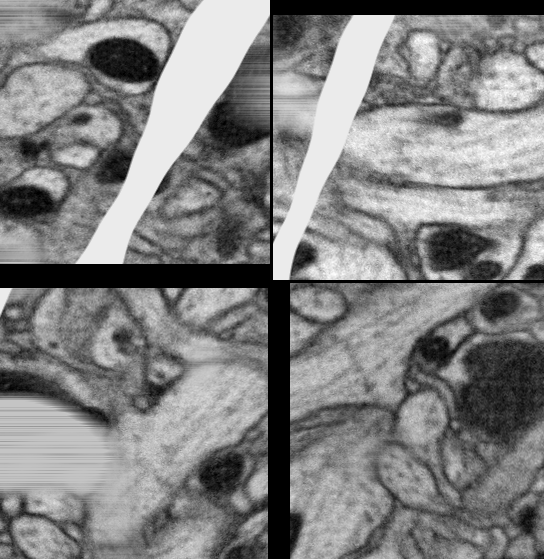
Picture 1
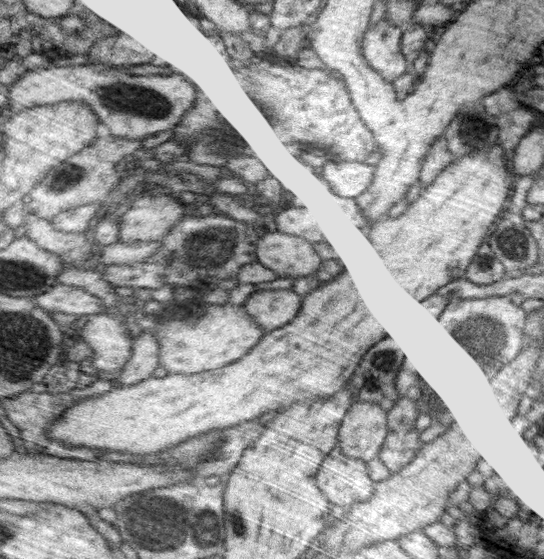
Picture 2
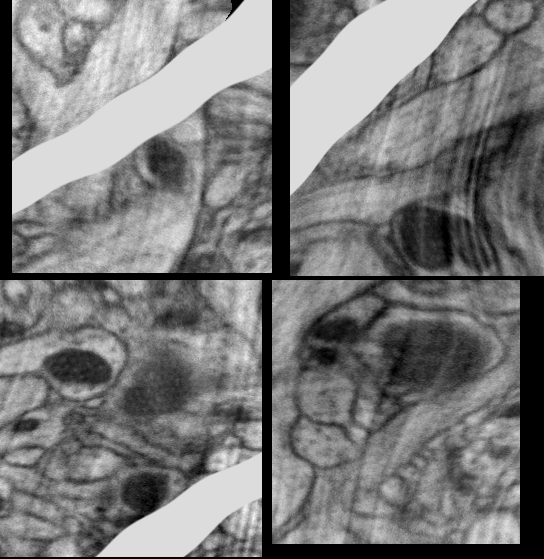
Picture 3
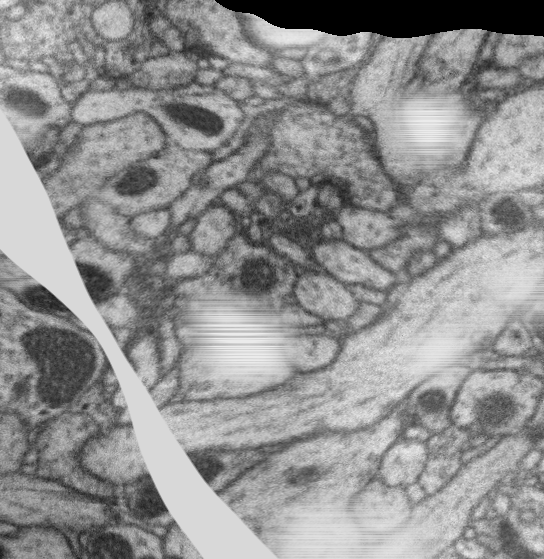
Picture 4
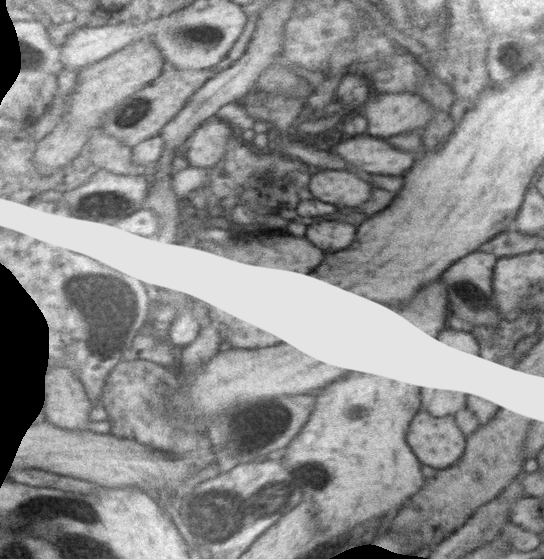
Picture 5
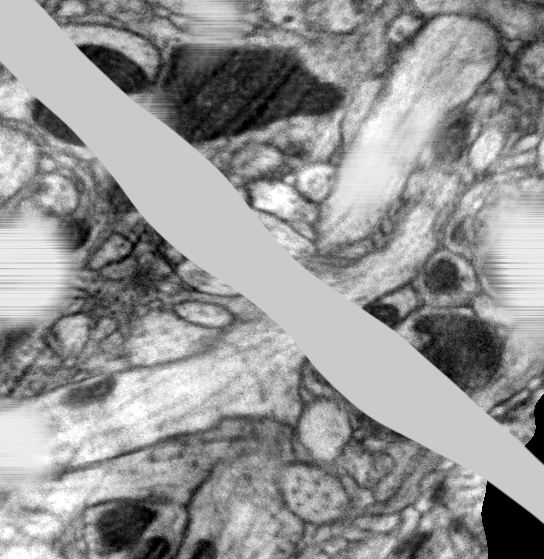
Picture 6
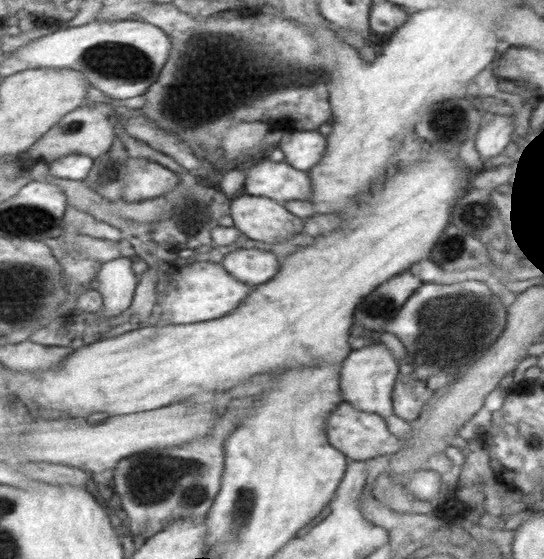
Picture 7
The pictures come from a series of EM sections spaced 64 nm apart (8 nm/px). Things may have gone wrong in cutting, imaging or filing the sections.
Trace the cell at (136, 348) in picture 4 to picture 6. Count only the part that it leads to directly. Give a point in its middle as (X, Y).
(74, 329)

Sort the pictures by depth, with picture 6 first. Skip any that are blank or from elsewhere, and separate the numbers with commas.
6, 1, 7, 3, 2, 4, 5

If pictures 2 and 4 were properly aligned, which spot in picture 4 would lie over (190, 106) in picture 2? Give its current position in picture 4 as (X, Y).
(240, 125)

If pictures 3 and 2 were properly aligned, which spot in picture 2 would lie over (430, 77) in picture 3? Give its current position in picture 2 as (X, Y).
(158, 364)

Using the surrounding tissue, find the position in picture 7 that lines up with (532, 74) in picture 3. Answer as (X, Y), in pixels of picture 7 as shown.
(274, 326)

